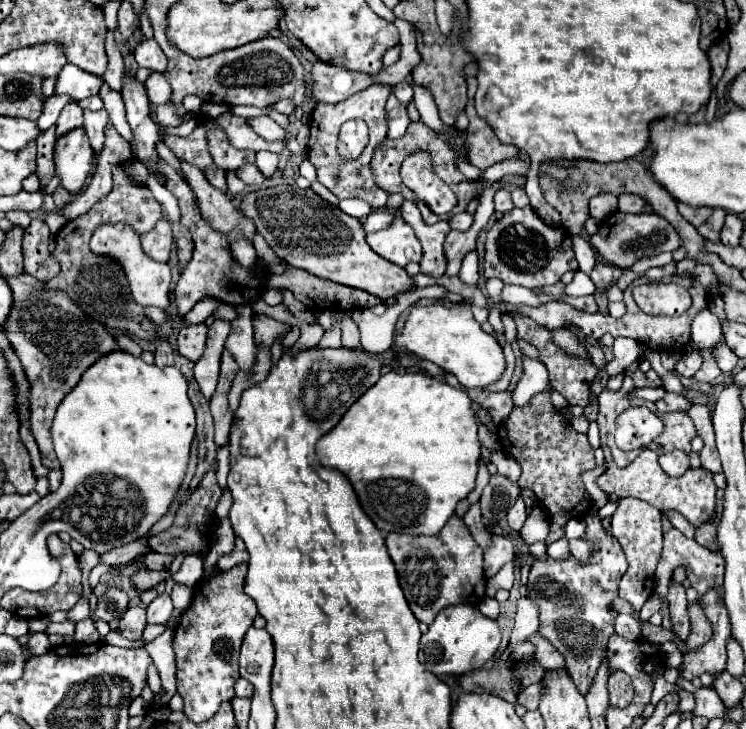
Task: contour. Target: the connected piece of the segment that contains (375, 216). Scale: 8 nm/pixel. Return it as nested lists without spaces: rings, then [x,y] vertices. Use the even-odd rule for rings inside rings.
[[[373,210],[369,214],[369,218],[363,222],[363,228],[365,228],[365,232],[385,230],[385,228],[389,228],[393,224],[393,220],[395,220],[395,216],[391,212],[387,212],[387,210]]]

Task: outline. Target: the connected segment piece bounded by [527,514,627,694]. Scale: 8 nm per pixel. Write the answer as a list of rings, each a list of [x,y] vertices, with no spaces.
[[[595,514],[587,516],[583,540],[595,548],[587,564],[577,562],[573,556],[565,560],[547,556],[533,564],[527,582],[527,598],[539,608],[539,634],[565,656],[565,668],[581,694],[587,692],[587,684],[591,684],[591,676],[595,676],[595,668],[599,668],[599,660],[607,650],[607,640],[615,632],[619,612],[613,610],[613,600],[617,598],[617,584],[627,572],[627,560],[617,538],[601,526]]]

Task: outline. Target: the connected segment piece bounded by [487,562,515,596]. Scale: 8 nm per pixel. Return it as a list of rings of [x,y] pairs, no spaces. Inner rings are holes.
[[[509,562],[509,564],[505,564],[493,578],[489,578],[489,580],[487,580],[487,594],[489,594],[489,596],[495,596],[495,592],[497,592],[499,588],[509,590],[509,588],[513,586],[513,580],[515,580],[513,570],[515,570],[515,564]]]

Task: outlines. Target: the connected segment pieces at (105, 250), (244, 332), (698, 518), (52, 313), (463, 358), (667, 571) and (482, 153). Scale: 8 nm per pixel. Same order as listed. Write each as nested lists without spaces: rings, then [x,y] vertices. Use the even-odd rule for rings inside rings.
[[[103,224],[95,230],[93,238],[91,238],[91,250],[95,254],[103,254],[103,256],[113,256],[115,260],[119,258],[119,264],[123,264],[125,272],[127,272],[127,280],[129,280],[129,288],[131,294],[135,298],[135,302],[143,304],[143,306],[157,306],[161,310],[169,308],[169,286],[171,286],[171,270],[167,264],[159,264],[155,260],[151,260],[139,244],[139,236],[135,236],[135,232],[131,232],[131,228],[127,228],[125,224]]]
[[[243,304],[243,308],[237,308],[239,318],[235,318],[231,322],[231,334],[225,342],[225,348],[233,350],[233,356],[239,364],[241,370],[251,372],[255,366],[255,358],[257,358],[257,346],[253,340],[253,320],[251,320],[251,306]]]
[[[643,448],[641,454],[635,458],[635,462],[631,462],[627,468],[617,468],[615,464],[609,464],[607,472],[601,474],[597,480],[597,486],[611,496],[611,488],[615,492],[617,498],[623,496],[633,496],[639,500],[649,502],[651,506],[655,506],[657,510],[665,512],[665,510],[677,510],[681,512],[693,526],[699,526],[701,522],[709,520],[713,510],[715,510],[715,482],[711,472],[704,468],[689,468],[683,476],[673,478],[669,474],[665,474],[657,462],[657,454],[653,450]]]
[[[25,274],[15,280],[7,280],[13,290],[15,306],[7,324],[7,338],[13,344],[31,384],[31,432],[37,440],[43,466],[49,470],[59,468],[59,460],[53,454],[51,444],[51,424],[59,402],[75,388],[81,378],[81,372],[89,368],[99,356],[117,350],[117,342],[107,330],[85,316],[65,292],[53,292],[43,288],[43,282]]]
[[[463,298],[451,308],[443,304],[413,308],[403,332],[393,340],[393,350],[397,354],[413,352],[419,358],[435,362],[445,372],[455,374],[467,388],[487,388],[495,384],[505,374],[505,354],[501,344],[493,336],[485,334],[475,322],[471,306],[473,304]]]
[[[671,528],[669,532],[663,534],[663,552],[661,552],[661,560],[655,570],[655,592],[661,598],[667,598],[669,580],[671,580],[675,568],[679,568],[679,566],[683,566],[687,570],[687,580],[699,594],[705,594],[711,586],[719,586],[719,592],[723,594],[723,588],[721,588],[723,586],[723,570],[725,570],[723,556],[719,556],[719,552],[711,552],[711,550],[699,546],[695,540],[685,538],[677,528]]]
[[[473,100],[467,102],[465,112],[469,118],[469,126],[465,130],[467,132],[465,150],[467,150],[467,158],[473,166],[483,170],[483,168],[489,168],[501,160],[519,156],[519,148],[501,144],[497,140],[497,136],[493,134],[493,130],[489,128],[489,124],[477,116],[477,112],[473,108]]]

